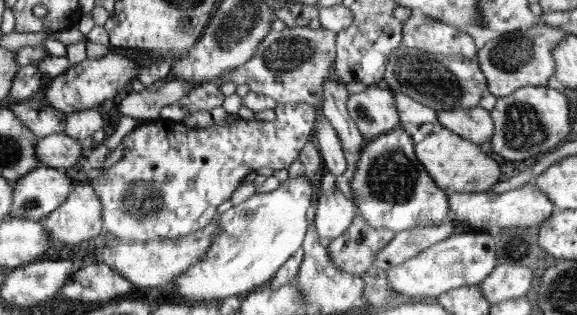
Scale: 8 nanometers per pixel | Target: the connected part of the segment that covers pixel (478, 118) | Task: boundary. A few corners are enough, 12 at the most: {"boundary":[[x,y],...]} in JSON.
{"boundary":[[476,106],[438,111],[437,127],[481,145],[490,141],[490,111]]}

